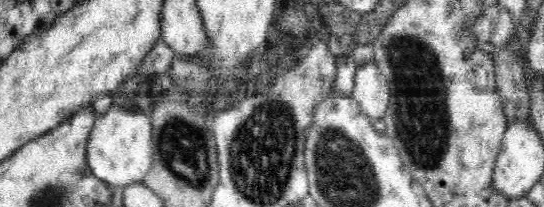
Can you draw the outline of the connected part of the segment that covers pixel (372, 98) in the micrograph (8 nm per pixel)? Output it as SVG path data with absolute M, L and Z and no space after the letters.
M373 60L357 67L352 98L361 112L374 121L386 115L390 105L389 84Z

